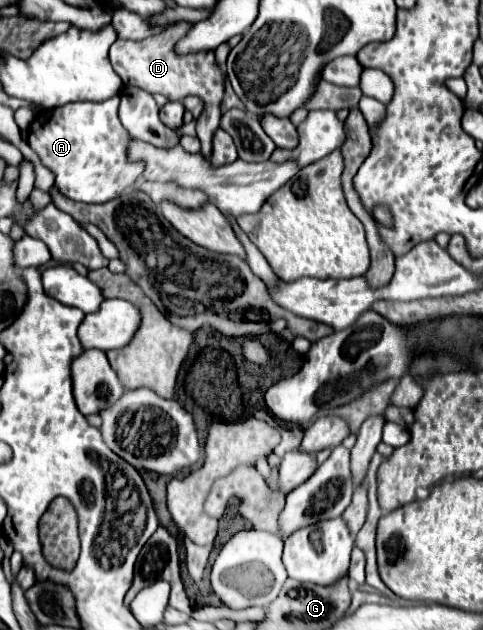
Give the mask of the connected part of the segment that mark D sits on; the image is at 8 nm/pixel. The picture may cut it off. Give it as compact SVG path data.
M174 21L166 27L166 31L160 31L158 35L150 35L142 41L124 41L118 39L110 47L110 63L114 71L120 75L120 79L128 85L140 87L152 95L160 93L170 101L182 103L186 95L196 95L204 101L204 111L198 117L196 135L202 143L202 155L208 157L208 151L212 147L212 133L218 129L220 123L220 103L224 95L224 69L216 63L214 49L212 51L198 51L180 55L176 53L176 43L194 27L192 21Z

